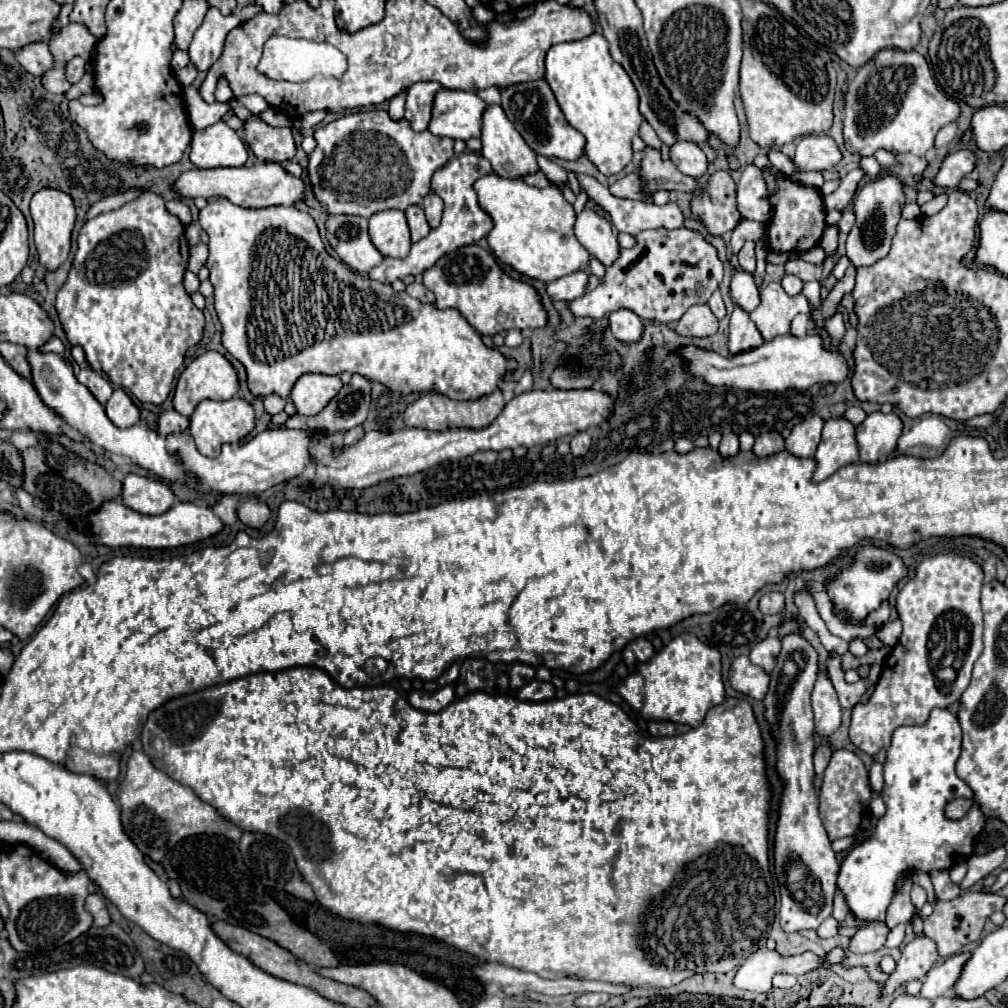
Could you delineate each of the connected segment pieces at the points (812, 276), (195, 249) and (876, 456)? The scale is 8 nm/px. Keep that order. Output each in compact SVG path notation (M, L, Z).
M788 260L786 262L786 272L796 274L802 282L820 280L822 278L822 266L816 266L816 264L804 262L804 260Z
M196 244L190 248L190 264L188 264L188 270L192 270L194 274L206 264L206 258L208 258L208 246L206 244Z
M894 412L870 414L860 426L856 426L860 462L878 462L888 458L896 450L900 434L902 420Z

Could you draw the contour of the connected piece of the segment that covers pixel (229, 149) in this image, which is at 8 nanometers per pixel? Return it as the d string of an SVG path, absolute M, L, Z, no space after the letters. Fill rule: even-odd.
M220 120L194 134L190 160L196 168L244 166L248 160L248 148L240 136Z

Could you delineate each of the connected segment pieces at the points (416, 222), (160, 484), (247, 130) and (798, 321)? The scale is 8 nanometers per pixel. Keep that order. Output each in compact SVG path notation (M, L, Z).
M408 206L406 208L406 218L408 218L412 242L422 240L430 232L430 226L428 226L428 220L426 220L426 214L424 214L422 206Z
M128 474L124 478L122 502L140 514L148 514L148 516L164 514L166 510L172 508L174 498L176 496L172 488L164 480L154 480L134 474Z
M252 116L244 124L242 138L248 142L250 150L258 156L258 160L266 162L288 162L296 154L296 144L290 128L272 128L264 124L258 116Z
M798 314L798 316L792 320L790 334L802 338L802 336L808 334L808 326L810 326L810 318L808 318L808 314Z

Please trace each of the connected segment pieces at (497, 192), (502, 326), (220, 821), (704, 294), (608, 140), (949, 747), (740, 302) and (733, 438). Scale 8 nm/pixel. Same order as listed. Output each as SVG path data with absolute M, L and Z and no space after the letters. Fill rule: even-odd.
M482 176L474 184L474 190L480 206L494 220L488 244L504 264L542 282L554 282L566 274L588 268L590 252L574 236L574 208L564 200L558 188L536 188L522 180Z
M478 244L458 248L442 256L424 272L424 286L434 292L436 308L456 308L480 336L494 336L512 328L536 330L544 328L550 320L540 292L532 284L514 280L506 274L494 254Z
M134 752L128 760L126 776L118 788L118 802L122 808L122 826L132 842L154 862L160 862L174 844L194 834L218 834L234 842L242 838L242 828L222 818L214 806L202 802L190 786L182 786L166 772L158 770L146 752Z
M658 228L644 230L634 238L636 244L628 250L620 250L616 262L606 268L604 282L570 302L576 316L602 318L614 310L628 308L644 320L660 324L678 322L690 306L706 304L722 282L724 266L718 258L718 250L698 230Z
M596 32L596 34L576 40L576 42L554 44L546 54L546 76L544 78L550 84L570 126L574 126L578 132L584 134L584 138L586 138L584 154L590 158L590 162L606 176L618 174L632 160L630 142L632 142L632 136L638 134L642 116L638 112L638 92L636 92L630 76L624 72L624 68L612 60L606 38Z
M934 708L930 712L930 718L922 726L900 726L894 736L892 744L888 748L888 758L884 764L884 792L882 800L886 804L886 814L878 820L878 826L874 834L858 842L846 860L840 866L838 874L838 888L844 892L846 902L850 910L854 912L856 918L860 920L880 920L884 922L886 908L894 896L894 886L896 880L914 870L920 868L924 872L930 872L932 868L942 868L948 870L960 862L966 862L972 854L974 840L984 828L984 814L980 812L978 806L972 806L964 818L960 820L950 820L946 818L946 804L956 800L956 798L972 798L970 786L956 776L954 764L960 756L960 742L962 742L962 730L958 724L958 718L946 710L946 708Z
M734 272L732 276L732 300L736 306L740 306L742 310L746 310L748 314L756 310L756 306L760 304L760 292L758 286L754 282L754 278L748 272Z
M726 434L726 440L722 440L722 444L720 444L718 450L722 452L722 456L736 454L738 452L738 436L736 434Z

